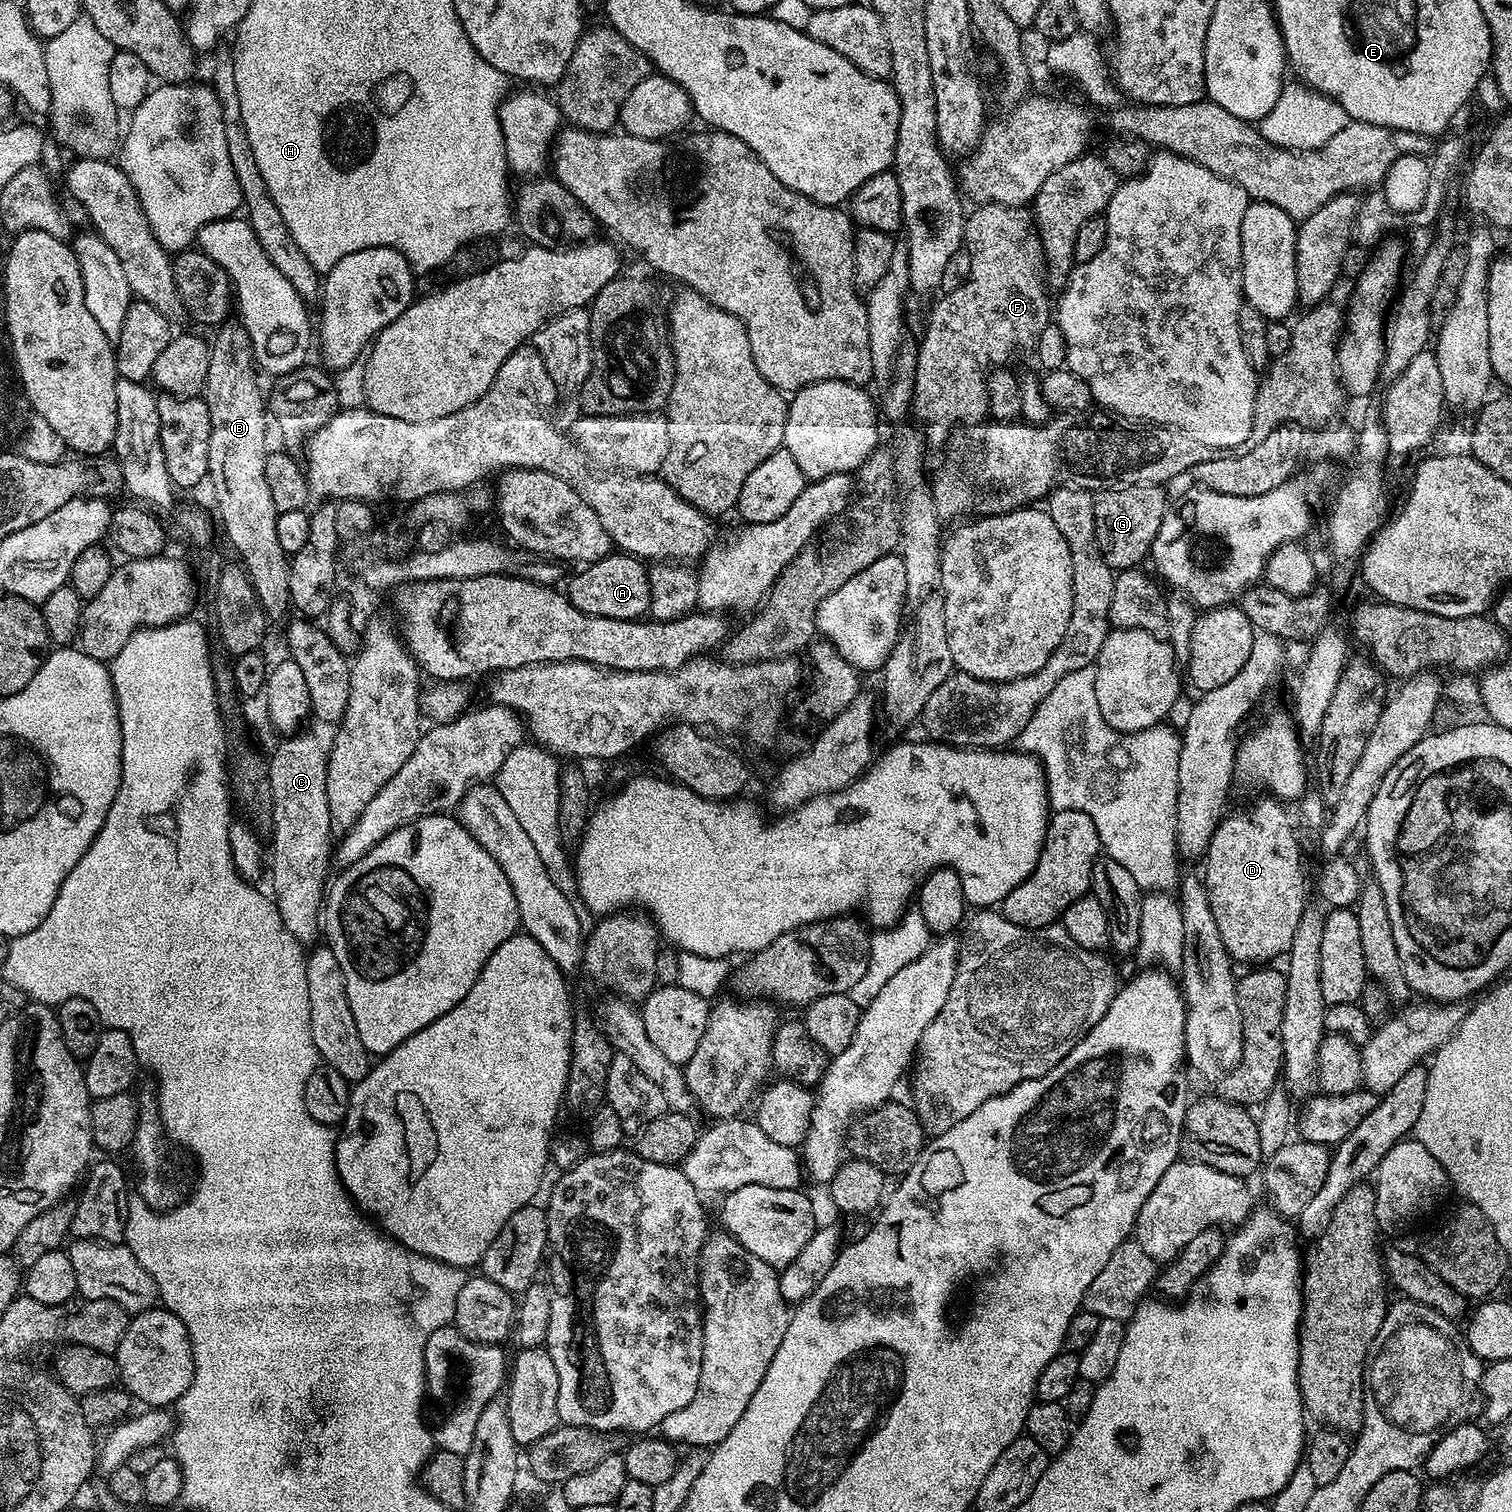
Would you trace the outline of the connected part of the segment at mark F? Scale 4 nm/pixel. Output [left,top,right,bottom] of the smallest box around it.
[910,202,1050,424]

